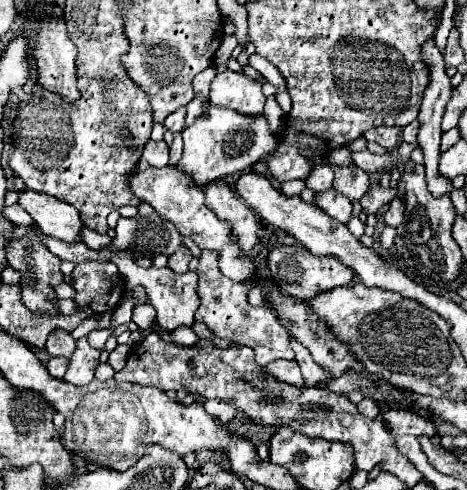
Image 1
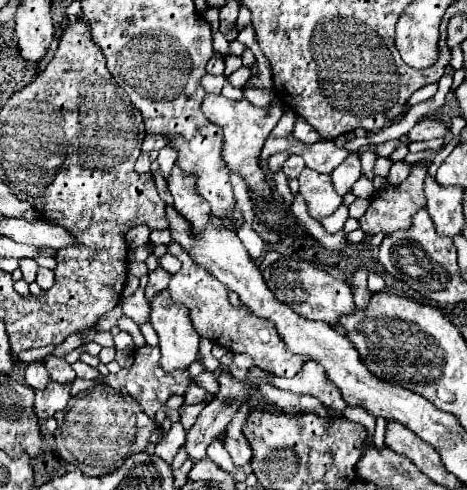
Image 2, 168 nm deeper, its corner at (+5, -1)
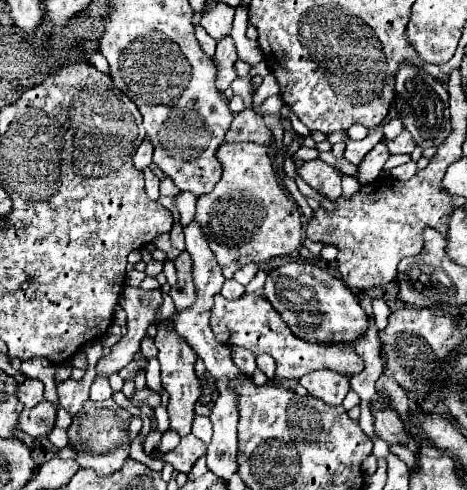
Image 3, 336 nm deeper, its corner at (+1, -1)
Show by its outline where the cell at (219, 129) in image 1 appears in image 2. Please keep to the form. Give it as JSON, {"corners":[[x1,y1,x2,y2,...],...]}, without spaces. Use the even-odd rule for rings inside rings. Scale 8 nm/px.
{"corners":[[178,165,168,183,168,191,174,197,174,207,182,217,190,223,192,233,200,233,206,229,210,221,210,205,204,205,202,197,194,193,194,177,186,177,186,173,178,173]]}

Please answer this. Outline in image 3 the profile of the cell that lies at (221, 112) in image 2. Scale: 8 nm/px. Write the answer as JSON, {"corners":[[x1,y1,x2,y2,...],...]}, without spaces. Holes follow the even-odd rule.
{"corners":[[238,141,234,145,222,143,216,151,216,157,222,161,222,167,224,167,222,179,216,183,216,187,208,195,198,197,194,219,202,225,204,233,208,235,210,249,214,251,220,267,224,271,224,277,230,279,240,267,244,267,250,261,262,263,276,255,290,255,300,245,302,221,300,221,300,211,298,211,296,203,280,187,278,177,274,175,272,159,268,155,266,145,258,145,254,141]]}

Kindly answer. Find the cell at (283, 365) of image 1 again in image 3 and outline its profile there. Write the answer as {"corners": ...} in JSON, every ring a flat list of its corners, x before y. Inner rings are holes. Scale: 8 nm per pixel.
{"corners":[[186,435,180,439,180,445,174,451,162,455,162,461,168,461,176,471,188,473,196,463,196,459,200,459,204,453,206,453,206,445,198,437]]}

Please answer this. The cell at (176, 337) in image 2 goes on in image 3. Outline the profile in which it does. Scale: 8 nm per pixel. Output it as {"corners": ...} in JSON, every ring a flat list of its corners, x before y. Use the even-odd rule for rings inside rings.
{"corners":[[174,321,158,323,158,335,154,341,158,347,158,361,160,361,160,369,162,369,162,385,170,395,170,403,168,403,170,427,174,431,178,431,178,435,182,437,182,435,190,433,192,419,194,419,194,407,196,407,196,401,200,397,200,381,198,381,196,371,194,371,198,355,194,353,194,349,190,349,190,345,186,345,186,341,182,341,182,337,178,337,178,333,174,333]]}

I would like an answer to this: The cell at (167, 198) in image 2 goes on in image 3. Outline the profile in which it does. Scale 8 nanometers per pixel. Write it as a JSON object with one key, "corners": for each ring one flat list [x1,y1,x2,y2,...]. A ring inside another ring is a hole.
{"corners":[[176,221,172,231,170,231,170,241,172,241,172,247,176,247,178,251,184,251,184,231,182,231,182,223]]}

